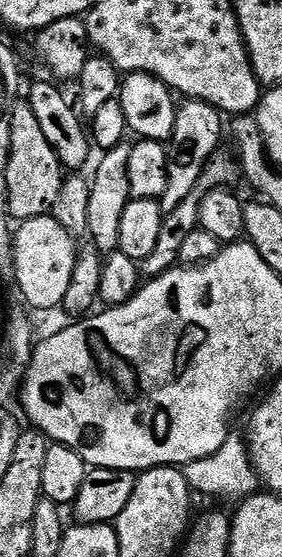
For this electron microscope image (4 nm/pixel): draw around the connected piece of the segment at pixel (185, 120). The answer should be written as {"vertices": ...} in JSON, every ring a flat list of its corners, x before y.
{"vertices":[[186,99,178,105,176,123,172,127,172,135,168,142,168,187,164,187,164,195,160,199,163,214,176,211,188,195,192,195,202,184,202,173,210,158,219,152,218,140,224,137,223,114,217,107]]}

